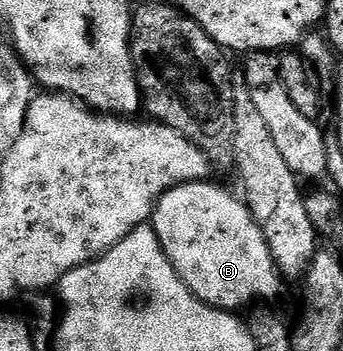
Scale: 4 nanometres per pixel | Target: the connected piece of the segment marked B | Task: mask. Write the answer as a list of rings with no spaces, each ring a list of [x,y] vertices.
[[[206,180],[174,185],[155,204],[155,212],[151,214],[149,224],[155,230],[164,255],[177,271],[179,278],[187,284],[192,295],[201,298],[206,305],[215,309],[239,311],[242,305],[271,303],[282,291],[285,281],[275,266],[265,235],[259,230],[255,216],[240,198],[238,201],[229,190],[211,184],[210,180]]]

